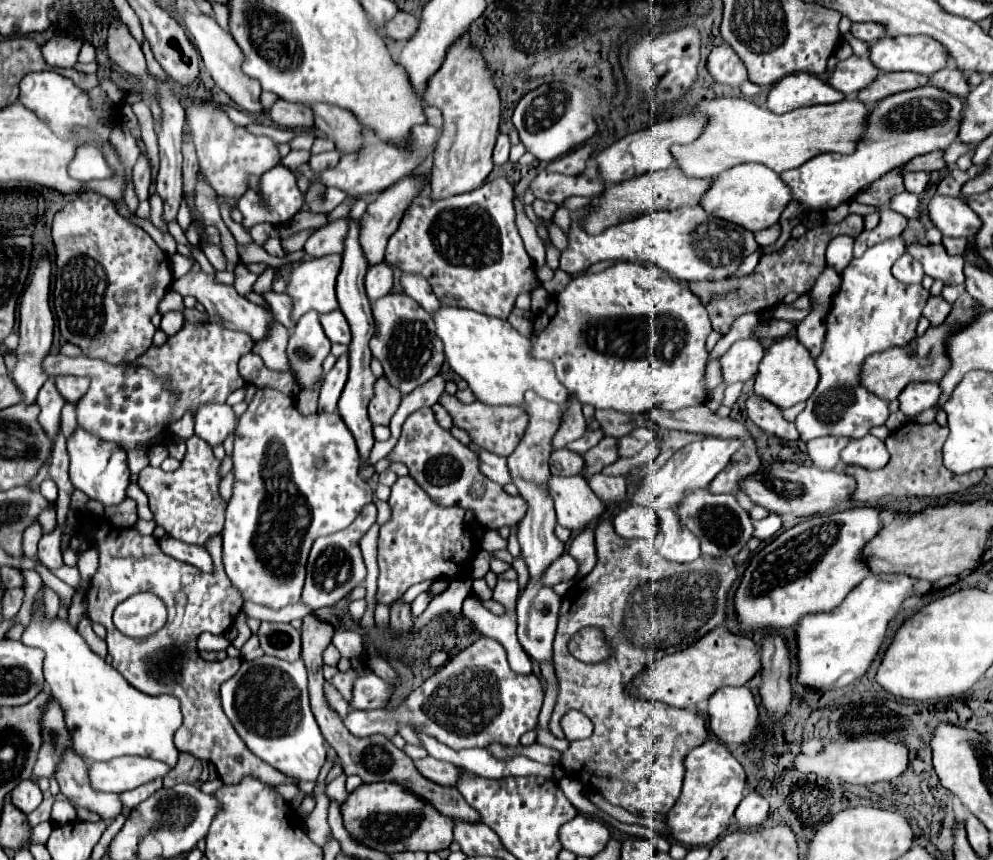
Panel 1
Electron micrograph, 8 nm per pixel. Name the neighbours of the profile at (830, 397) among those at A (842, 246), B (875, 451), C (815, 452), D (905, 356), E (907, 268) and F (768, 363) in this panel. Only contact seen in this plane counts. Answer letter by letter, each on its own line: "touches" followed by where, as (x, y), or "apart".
A: touches (847, 266)
B: touches (858, 438)
C: touches (826, 436)
D: touches (874, 354)
E: touches (896, 278)
F: touches (818, 380)

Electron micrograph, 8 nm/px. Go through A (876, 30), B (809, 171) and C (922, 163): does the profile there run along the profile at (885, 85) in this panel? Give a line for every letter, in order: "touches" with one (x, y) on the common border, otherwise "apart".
A: apart
B: touches (901, 92)
C: apart

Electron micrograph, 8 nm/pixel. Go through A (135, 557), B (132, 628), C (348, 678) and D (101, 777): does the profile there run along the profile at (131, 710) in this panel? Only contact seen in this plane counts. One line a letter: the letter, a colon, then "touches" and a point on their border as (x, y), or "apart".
A: touches (155, 695)
B: apart
C: apart
D: touches (134, 755)

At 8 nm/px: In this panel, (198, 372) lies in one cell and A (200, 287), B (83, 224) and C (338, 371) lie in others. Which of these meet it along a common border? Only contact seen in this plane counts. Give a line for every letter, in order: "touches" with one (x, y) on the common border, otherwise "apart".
A: touches (233, 329)
B: touches (143, 353)
C: apart

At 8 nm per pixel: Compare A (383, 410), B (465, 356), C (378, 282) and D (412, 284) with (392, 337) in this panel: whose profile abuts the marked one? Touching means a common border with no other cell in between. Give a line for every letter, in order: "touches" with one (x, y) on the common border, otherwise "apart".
A: touches (392, 386)
B: touches (438, 336)
C: touches (381, 297)
D: touches (417, 302)

